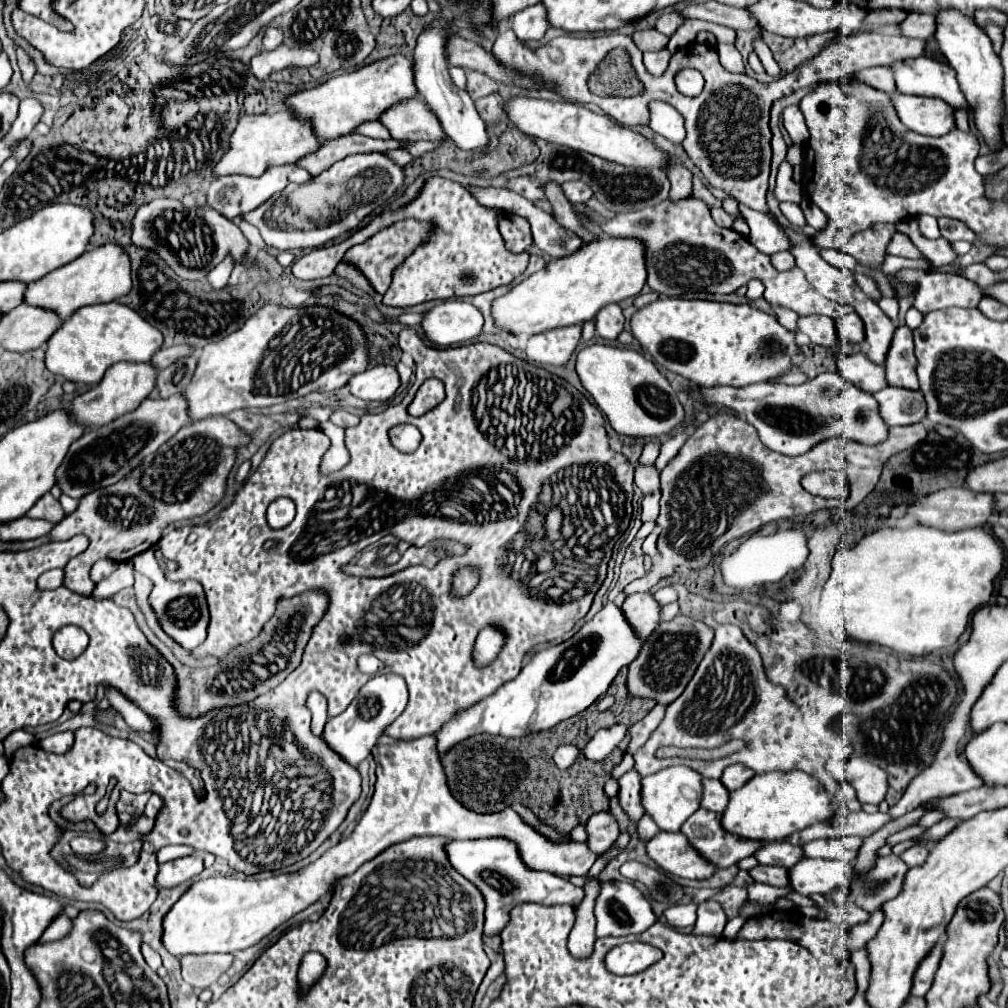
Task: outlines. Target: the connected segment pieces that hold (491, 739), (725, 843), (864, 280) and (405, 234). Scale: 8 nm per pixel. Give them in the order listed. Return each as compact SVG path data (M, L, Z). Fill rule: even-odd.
M622 669L622 673L618 673L618 677L614 679L614 685L610 685L610 695L614 695L616 701L606 713L600 713L596 705L592 705L590 709L586 709L586 713L578 713L578 717L570 717L570 721L562 721L562 725L548 729L546 733L532 733L530 737L518 739L482 733L468 737L466 741L460 741L452 749L448 749L442 755L442 763L454 797L462 801L464 807L476 813L496 813L506 809L506 805L512 805L514 801L530 805L532 799L534 813L544 823L556 827L562 833L570 833L576 825L586 823L598 811L608 811L610 799L604 793L604 783L612 775L612 769L622 761L630 743L630 735L624 737L624 741L604 759L604 763L594 763L580 755L580 759L570 769L560 771L554 765L552 755L558 745L572 743L578 747L586 747L586 743L594 737L598 729L612 727L616 723L632 727L636 721L646 717L646 713L650 713L656 701L632 697L626 689L626 673L628 669Z
M698 809L684 823L682 831L690 843L700 851L702 857L718 867L730 867L744 857L752 857L760 847L770 841L746 841L744 837L734 837L722 829L722 815L706 809Z
M856 273L854 277L856 277L856 281L858 281L860 289L862 289L866 295L870 295L874 301L878 301L878 299L882 297L882 295L880 295L880 291L878 291L878 287L876 287L876 283L874 283L870 277L864 277L864 275L860 275L860 273Z
M406 219L406 221L398 221L382 231L378 231L374 237L370 237L366 243L362 245L356 245L352 247L344 261L350 261L354 263L366 277L368 281L372 283L372 287L384 295L386 289L390 287L390 281L392 281L392 273L396 269L396 265L402 265L402 261L418 247L418 245L424 245L430 237L430 231L432 231L432 225L426 223L426 221L412 221L412 219Z

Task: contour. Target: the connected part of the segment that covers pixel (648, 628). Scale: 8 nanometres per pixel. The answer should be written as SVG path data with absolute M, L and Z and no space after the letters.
M632 593L626 597L622 611L640 637L648 637L660 625L660 603L652 593Z

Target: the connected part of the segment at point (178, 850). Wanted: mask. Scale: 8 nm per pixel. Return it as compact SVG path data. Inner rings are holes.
M168 845L168 847L162 847L158 851L158 863L164 863L164 861L170 861L170 859L178 859L178 857L184 857L184 855L192 855L194 849L192 847L184 847L184 845Z

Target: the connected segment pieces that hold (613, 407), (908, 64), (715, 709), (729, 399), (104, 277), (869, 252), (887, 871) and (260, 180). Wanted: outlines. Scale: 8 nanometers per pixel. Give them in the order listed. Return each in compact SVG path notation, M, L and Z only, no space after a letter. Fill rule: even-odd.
M598 343L588 345L576 355L576 373L582 387L594 397L598 409L618 433L632 437L660 437L684 423L684 409L678 401L678 393L654 363L634 349Z
M922 55L906 61L894 61L888 67L894 73L896 91L906 95L938 97L954 109L970 111L970 105L962 89L958 89L958 79L954 77L954 69L950 69L950 65Z
M718 625L716 637L710 647L710 651L704 655L702 663L698 665L692 681L684 689L684 693L668 705L664 721L658 725L658 729L652 733L652 737L646 741L642 749L634 753L636 767L624 773L620 783L620 805L624 811L632 817L632 821L638 821L644 815L642 809L642 795L640 795L640 781L642 777L660 771L670 765L694 765L694 769L702 777L720 779L722 771L728 765L742 763L756 773L768 773L768 771L792 771L800 769L806 773L812 773L818 777L826 791L836 795L836 781L826 771L826 757L822 759L818 749L806 743L804 739L804 723L802 723L802 711L786 697L786 691L782 685L774 685L768 681L762 665L762 657L758 649L744 637L742 629L736 625ZM700 683L704 689L704 719L700 719ZM742 739L746 741L744 751L728 755L724 759L714 761L684 761L684 759L656 759L656 749L664 745L676 745L676 747L702 747L712 749L720 747L726 741Z
M820 373L802 385L754 383L746 387L698 387L698 391L712 405L740 413L756 427L760 441L782 455L802 455L816 443L838 435L864 445L882 443L888 435L888 427L878 415L876 399L842 381L838 373Z
M106 243L96 249L86 251L82 257L78 257L70 265L64 265L62 269L48 273L46 277L38 279L36 283L30 283L28 291L26 291L26 303L34 305L34 307L52 309L64 321L76 309L80 309L84 305L116 301L116 299L124 297L130 289L132 289L132 279L130 279L128 253L116 243Z
M884 223L872 225L870 229L852 235L844 247L844 253L852 255L862 265L878 269L886 257L886 245L890 243L892 235L894 235L894 225L884 225Z
M896 855L878 857L874 869L852 883L854 903L872 913L884 901L896 897L902 891L906 871L908 867Z
M270 165L270 169L266 169L266 173L262 177L246 177L246 175L226 175L226 177L216 177L214 183L208 189L208 205L216 211L220 211L224 217L234 219L234 217L242 217L242 213L248 213L252 209L256 209L258 205L262 205L264 201L270 199L270 195L282 191L288 183L306 183L310 181L310 175L298 167L298 165Z

